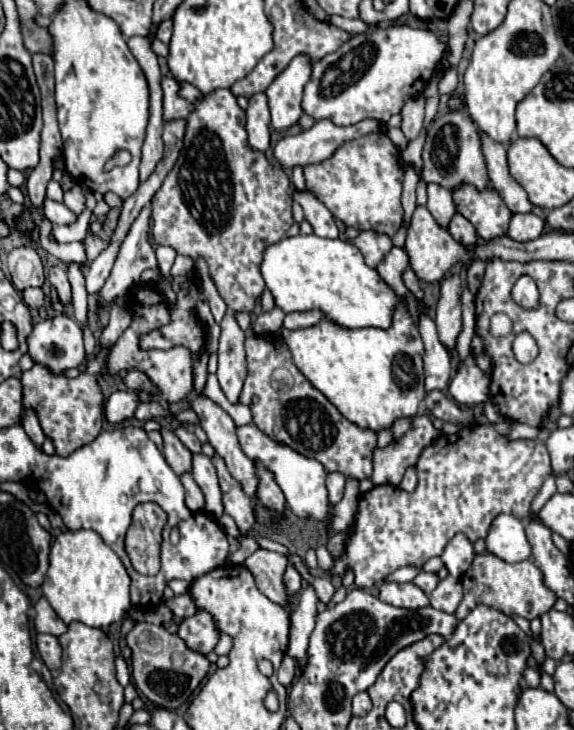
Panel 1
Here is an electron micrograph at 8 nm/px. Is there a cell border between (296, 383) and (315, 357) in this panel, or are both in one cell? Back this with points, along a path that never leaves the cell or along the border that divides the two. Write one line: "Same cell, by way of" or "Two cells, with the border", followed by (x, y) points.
Two cells, with the border (278, 334), (290, 349), (296, 368), (302, 372), (308, 379), (308, 382), (322, 392), (336, 406), (344, 418), (363, 428)

